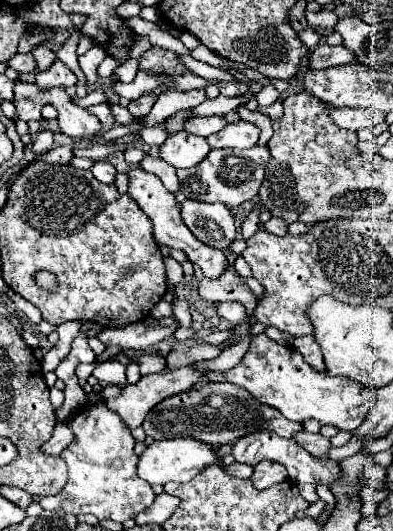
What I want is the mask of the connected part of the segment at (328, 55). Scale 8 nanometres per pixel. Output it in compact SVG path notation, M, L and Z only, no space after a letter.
M317 46L315 52L311 52L311 68L323 70L327 66L339 66L339 64L349 64L353 62L353 54L345 50L343 46Z

